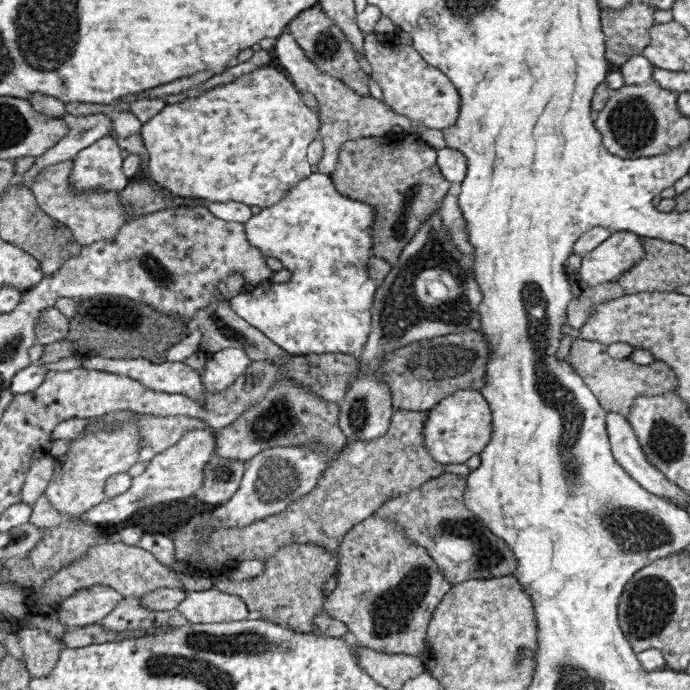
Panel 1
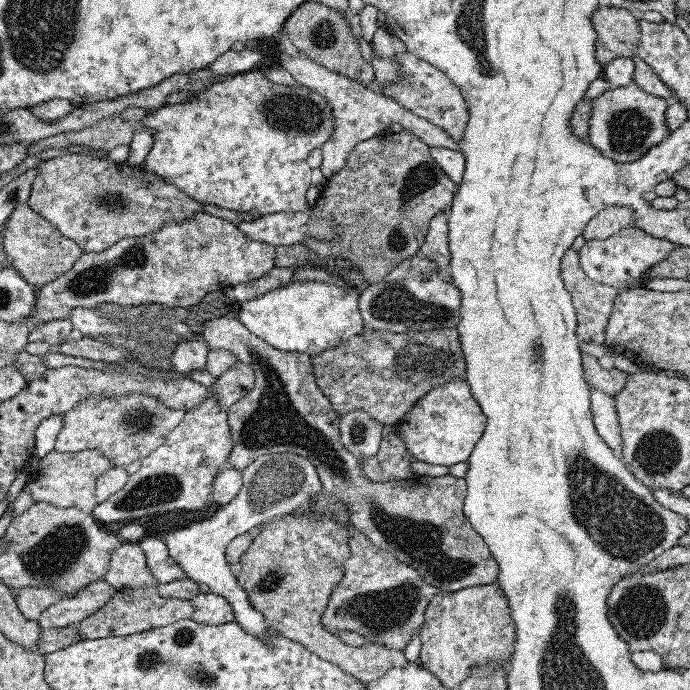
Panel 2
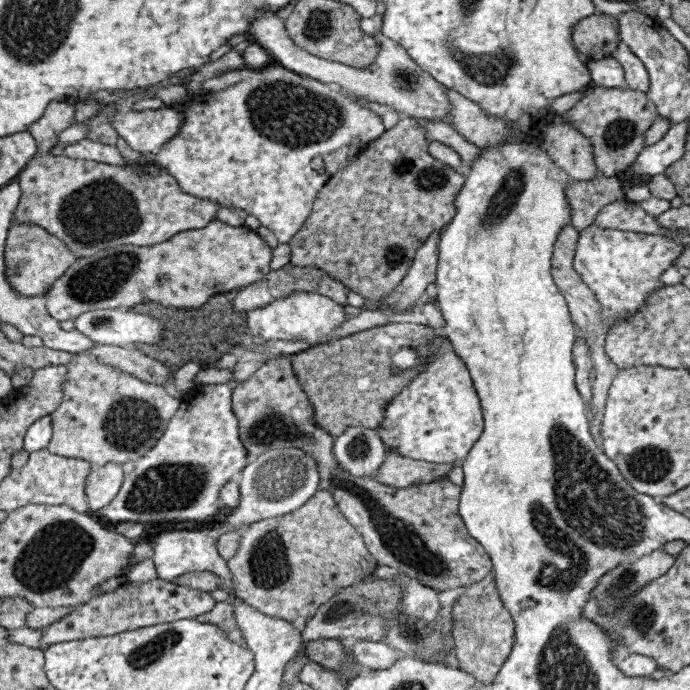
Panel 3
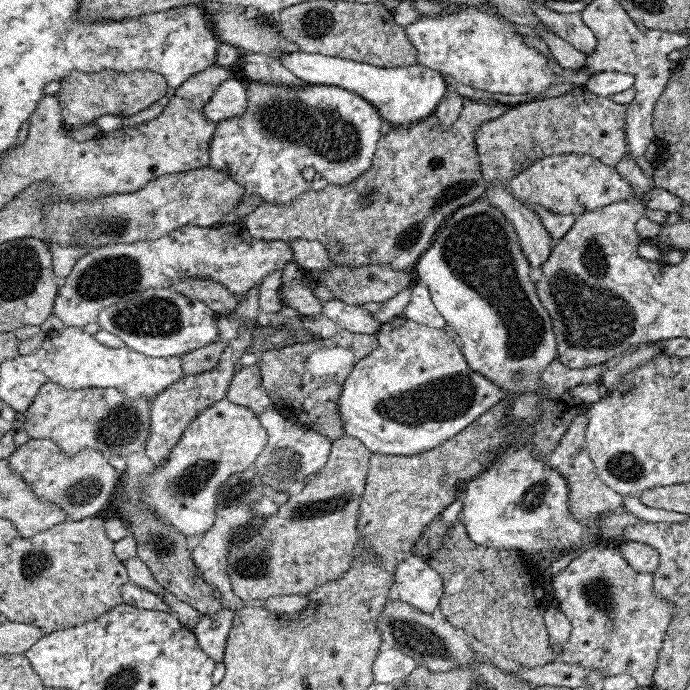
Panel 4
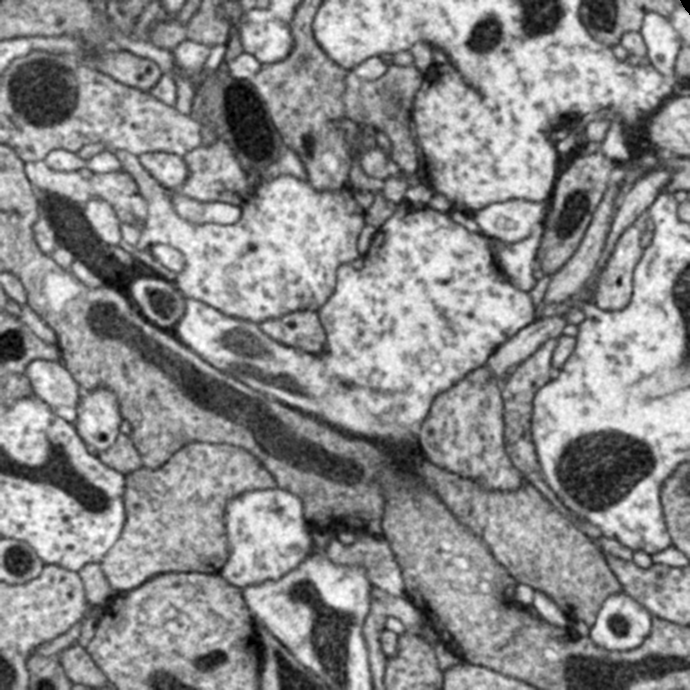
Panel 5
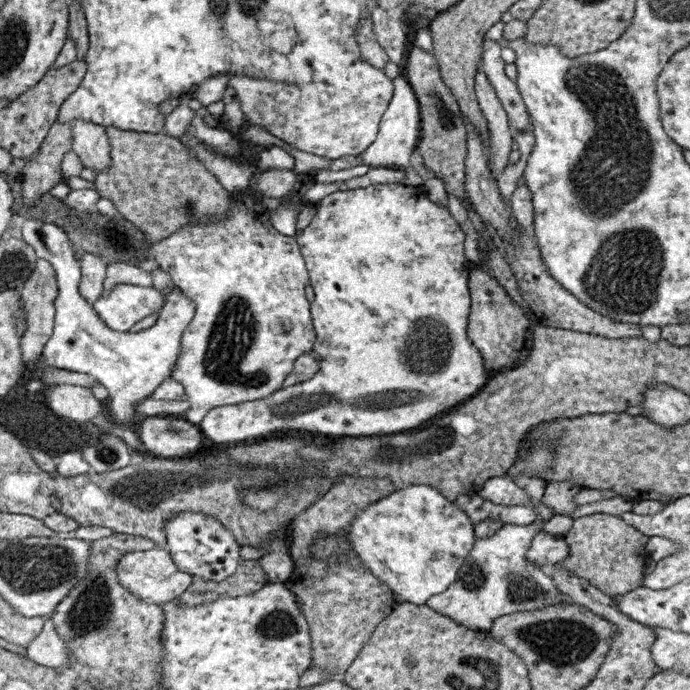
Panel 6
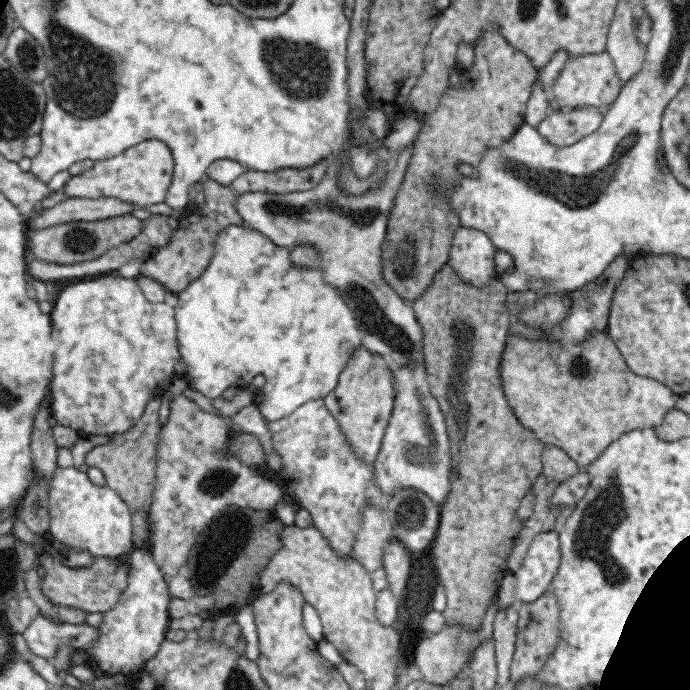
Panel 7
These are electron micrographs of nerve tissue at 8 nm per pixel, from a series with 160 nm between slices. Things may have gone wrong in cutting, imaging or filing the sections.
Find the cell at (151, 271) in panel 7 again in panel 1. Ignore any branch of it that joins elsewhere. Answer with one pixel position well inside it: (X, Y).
(398, 174)

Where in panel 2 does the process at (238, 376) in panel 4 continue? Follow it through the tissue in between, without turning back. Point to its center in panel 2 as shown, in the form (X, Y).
(421, 521)

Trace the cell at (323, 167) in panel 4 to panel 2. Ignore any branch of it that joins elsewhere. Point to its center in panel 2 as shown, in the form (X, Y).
(242, 144)

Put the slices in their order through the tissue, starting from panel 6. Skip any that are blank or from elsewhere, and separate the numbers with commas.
6, 5, 7, 1, 2, 3, 4

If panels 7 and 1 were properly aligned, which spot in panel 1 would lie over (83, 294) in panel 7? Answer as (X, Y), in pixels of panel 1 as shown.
(284, 85)

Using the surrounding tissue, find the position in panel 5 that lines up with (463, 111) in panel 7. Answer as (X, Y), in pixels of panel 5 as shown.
(467, 577)

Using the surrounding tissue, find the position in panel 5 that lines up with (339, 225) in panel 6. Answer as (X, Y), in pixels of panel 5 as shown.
(418, 250)

